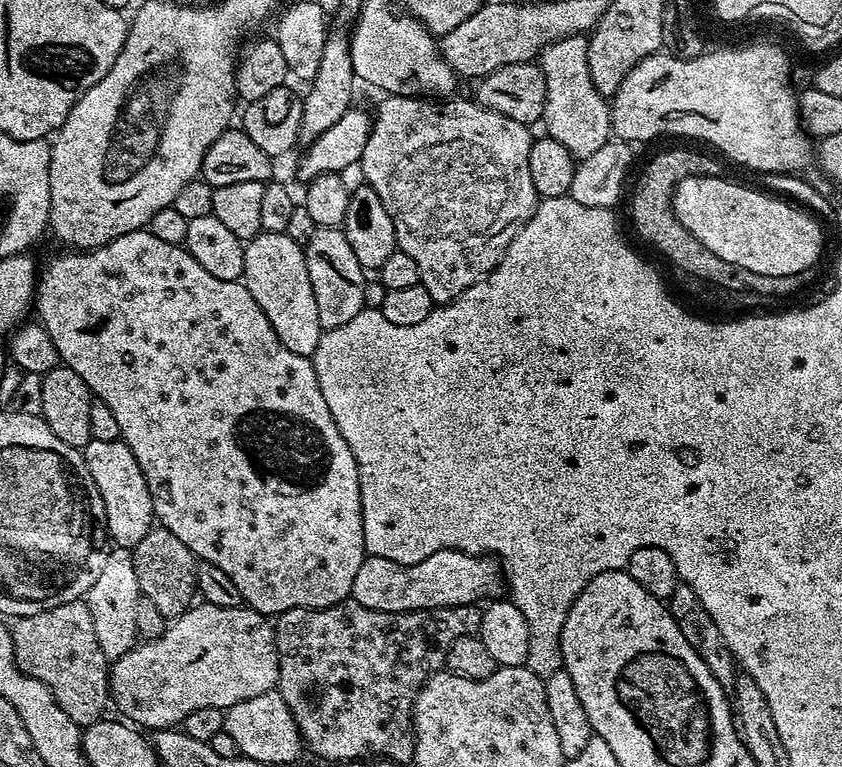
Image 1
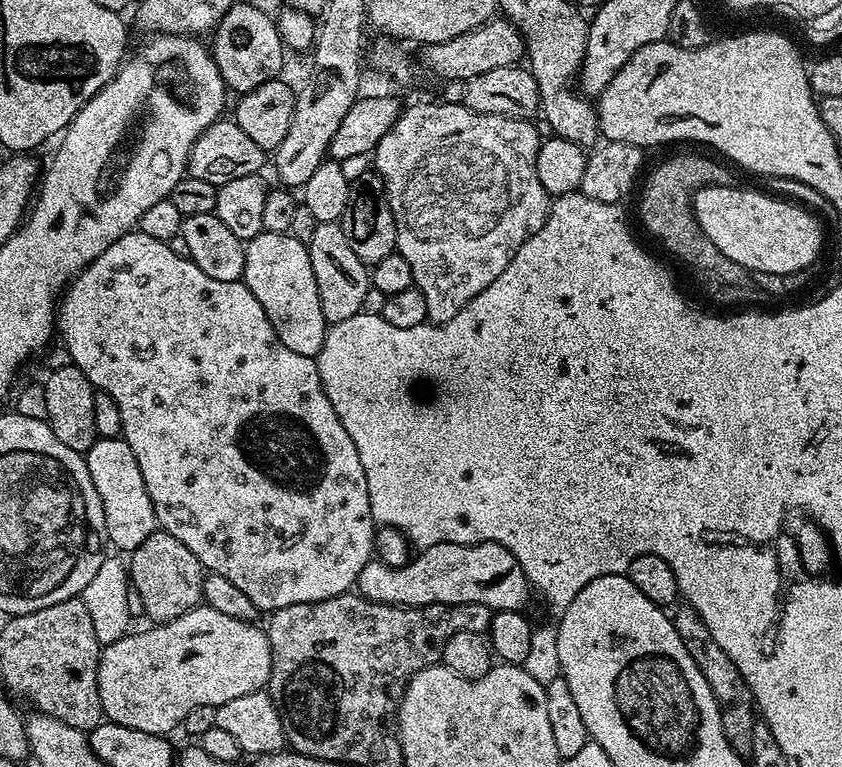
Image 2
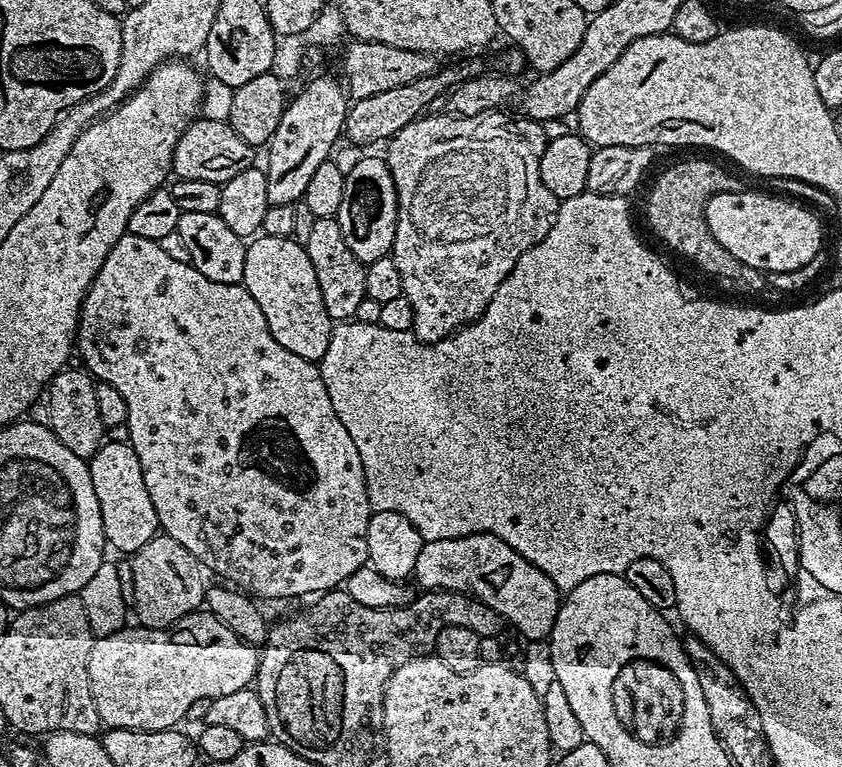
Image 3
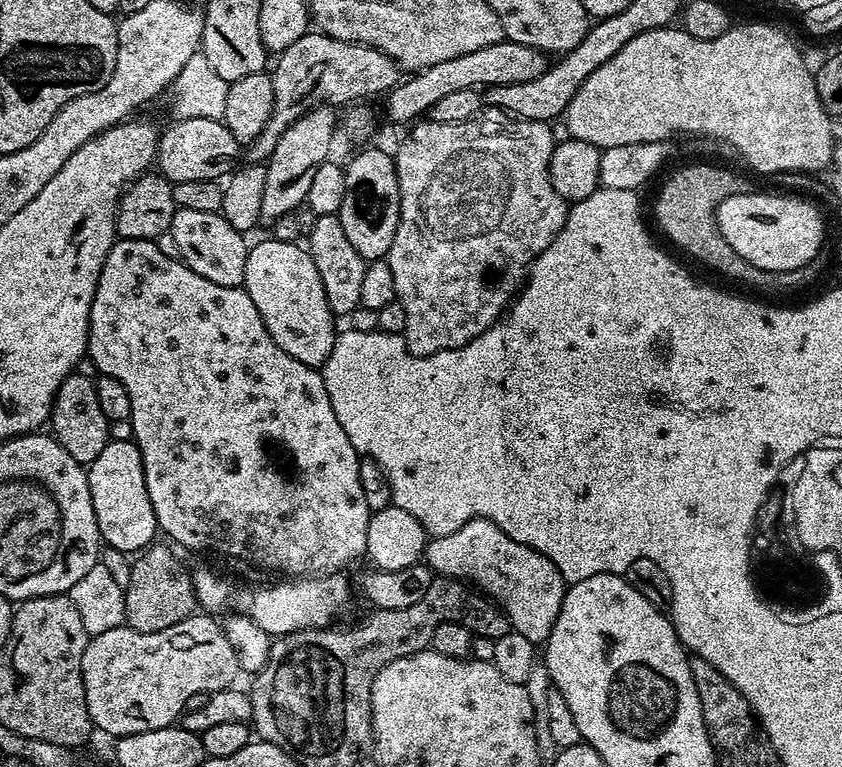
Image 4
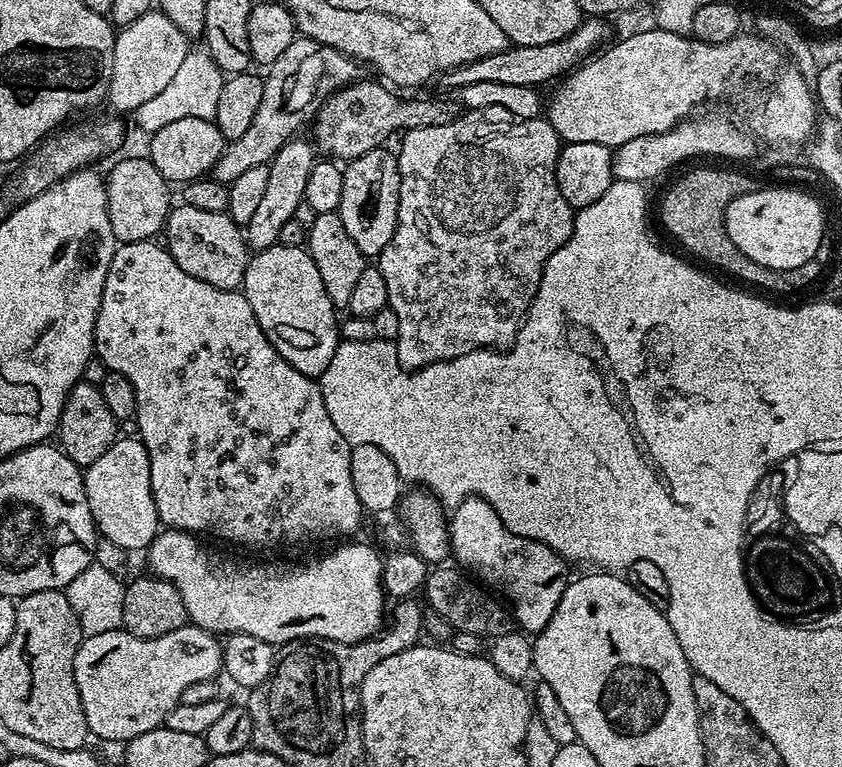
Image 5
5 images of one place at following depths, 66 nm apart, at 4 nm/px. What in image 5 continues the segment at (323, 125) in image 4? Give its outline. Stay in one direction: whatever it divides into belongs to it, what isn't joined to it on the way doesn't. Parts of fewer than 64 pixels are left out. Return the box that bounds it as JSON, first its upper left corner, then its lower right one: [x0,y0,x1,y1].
[246,138,318,249]

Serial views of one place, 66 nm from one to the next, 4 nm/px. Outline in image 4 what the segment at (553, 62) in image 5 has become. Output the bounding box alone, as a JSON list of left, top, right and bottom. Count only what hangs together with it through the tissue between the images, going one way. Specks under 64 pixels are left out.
[383,38,549,126]

